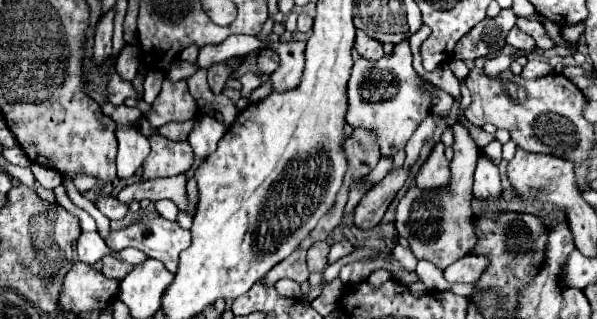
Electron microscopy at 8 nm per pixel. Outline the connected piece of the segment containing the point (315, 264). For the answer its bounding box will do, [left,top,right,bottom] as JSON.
[306,242,330,272]

